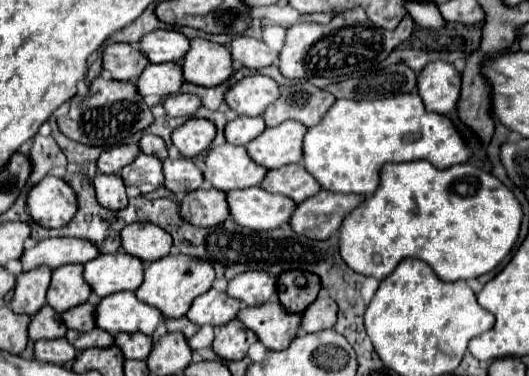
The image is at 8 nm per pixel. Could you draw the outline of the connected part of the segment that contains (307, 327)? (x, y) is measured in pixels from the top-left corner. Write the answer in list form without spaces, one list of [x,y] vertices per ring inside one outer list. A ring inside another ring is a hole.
[[[320,295],[306,311],[302,319],[302,329],[306,333],[316,333],[324,329],[332,329],[338,319],[338,305],[332,297]]]

